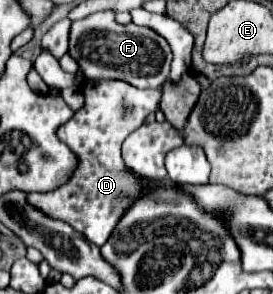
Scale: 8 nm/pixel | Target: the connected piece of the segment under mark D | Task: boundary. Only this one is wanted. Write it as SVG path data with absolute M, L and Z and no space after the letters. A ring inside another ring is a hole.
M83 77L81 93L85 97L83 107L73 113L73 119L57 129L57 137L77 155L77 169L57 189L47 193L29 193L27 199L47 215L67 221L75 231L101 247L113 233L113 227L121 221L121 215L125 215L141 195L149 193L149 179L137 175L125 165L121 145L133 129L141 127L145 119L159 109L161 91L137 89L121 79L101 81Z

